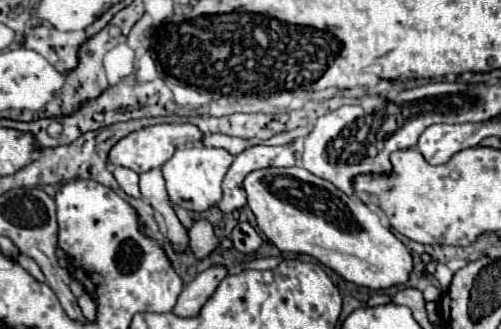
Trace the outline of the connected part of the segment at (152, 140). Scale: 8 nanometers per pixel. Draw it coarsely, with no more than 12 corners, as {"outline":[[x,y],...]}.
{"outline":[[152,125],[122,137],[108,163],[136,173],[162,167],[198,143],[190,125]]}

